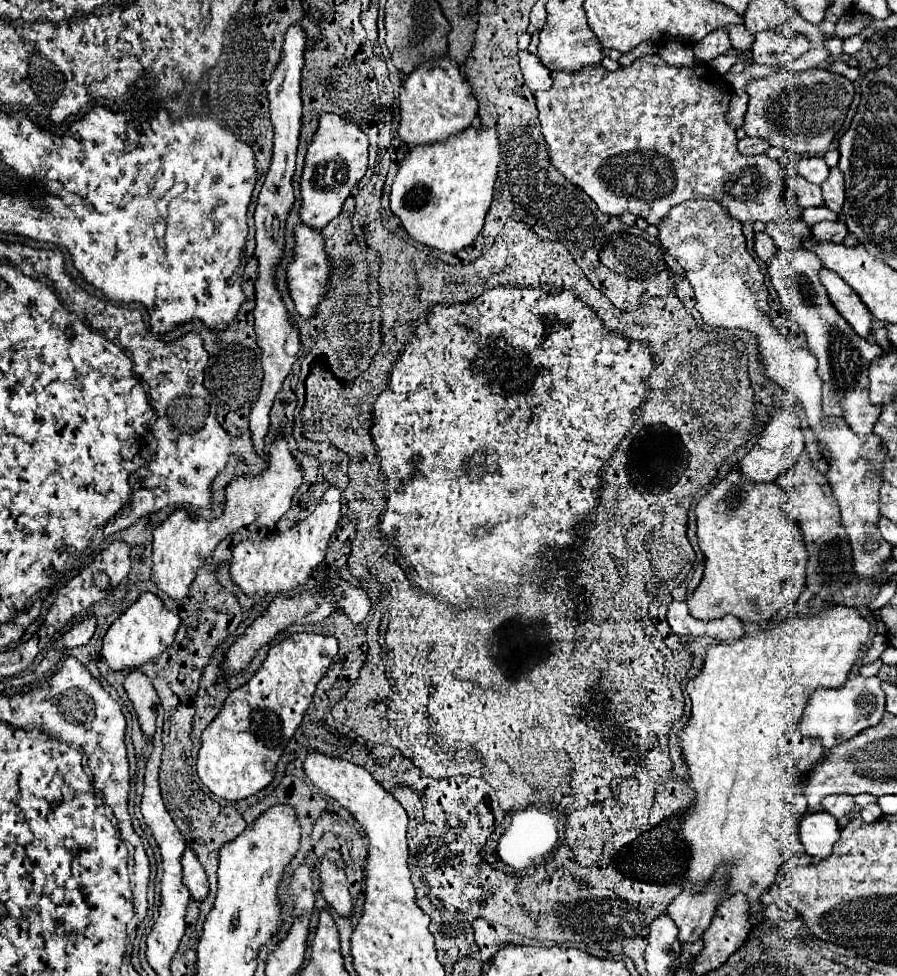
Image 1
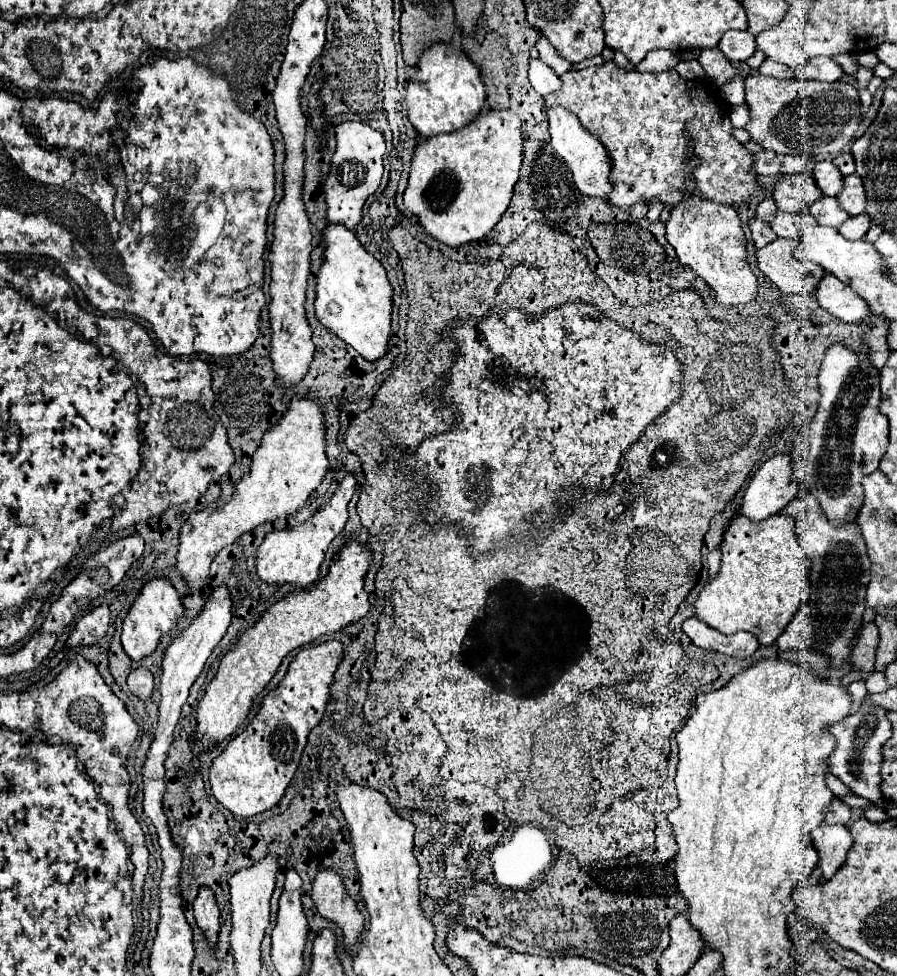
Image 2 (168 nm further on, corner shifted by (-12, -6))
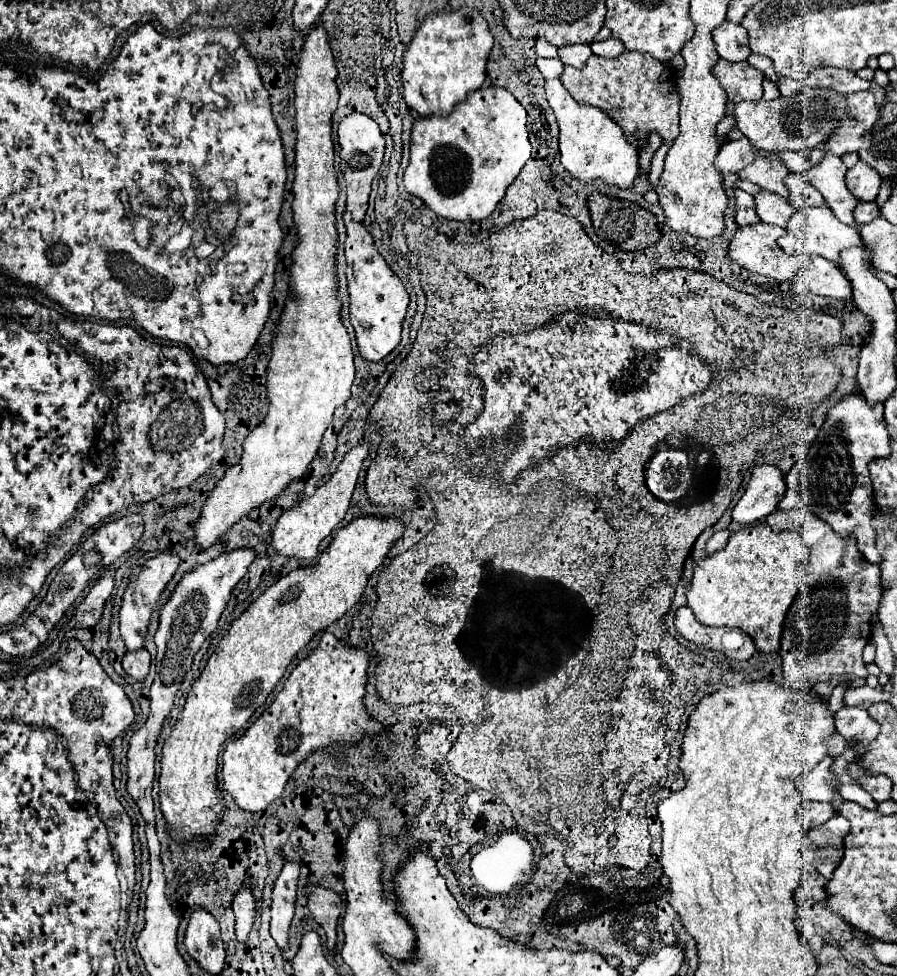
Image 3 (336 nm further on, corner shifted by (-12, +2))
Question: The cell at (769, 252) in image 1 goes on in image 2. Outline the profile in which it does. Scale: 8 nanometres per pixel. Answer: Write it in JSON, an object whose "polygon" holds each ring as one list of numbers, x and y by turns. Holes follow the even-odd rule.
{"polygon":[[751,219,751,233,753,233,753,241,755,241,757,249,761,249,761,247,773,243,773,239,777,239,773,229,767,223,757,221,757,219]]}

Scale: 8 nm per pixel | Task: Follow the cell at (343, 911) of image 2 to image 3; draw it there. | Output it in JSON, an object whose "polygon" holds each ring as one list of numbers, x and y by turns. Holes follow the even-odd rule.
{"polygon":[[315,887,307,899,307,907,309,911,313,913,315,921,325,929,325,935,327,935,327,949,333,951,335,949,335,929,337,929,337,921,339,921,339,915,343,911,343,901,341,897,331,891,331,889,325,889,325,887]]}

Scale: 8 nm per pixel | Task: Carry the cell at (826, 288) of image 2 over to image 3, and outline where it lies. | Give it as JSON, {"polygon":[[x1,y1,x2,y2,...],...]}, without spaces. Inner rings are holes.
{"polygon":[[813,257,811,265,805,269,799,269,799,273,793,279,793,291,797,293,797,281,799,285,805,285,815,295,825,295,833,299,851,299,851,283,839,267,823,257]]}

